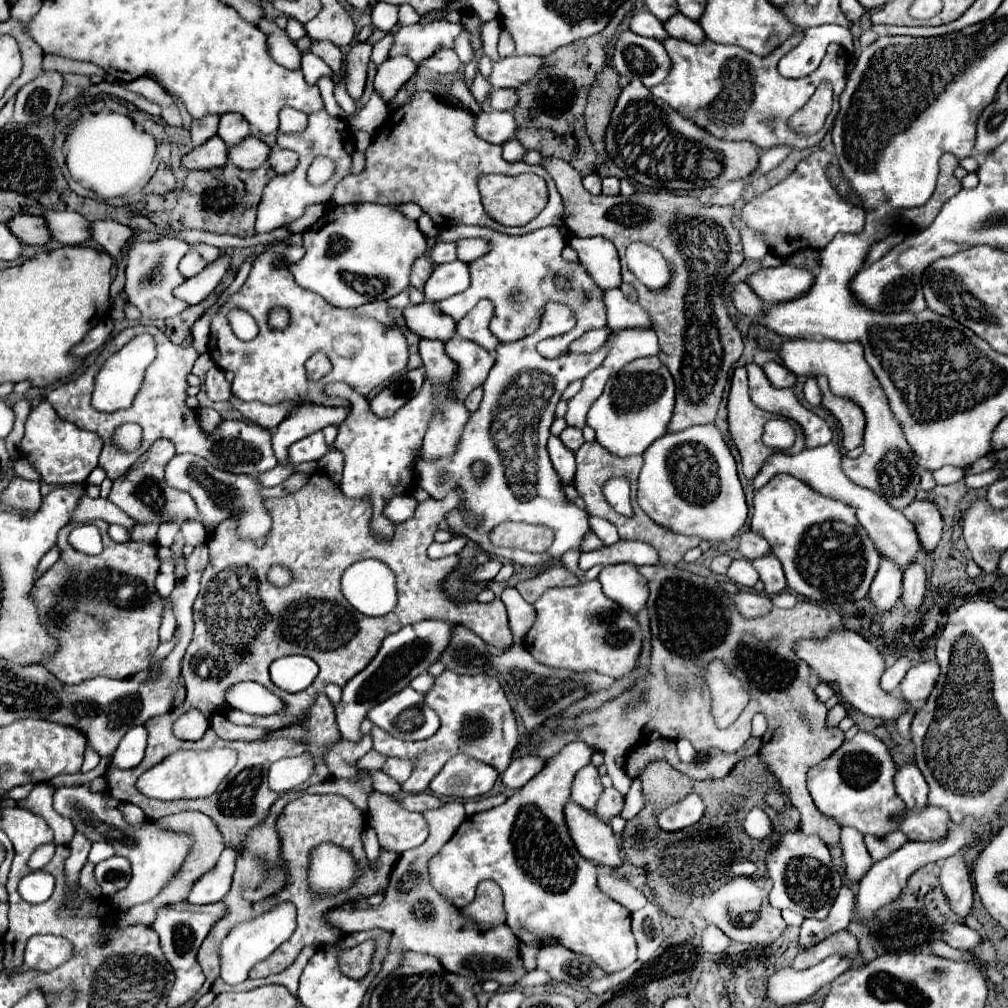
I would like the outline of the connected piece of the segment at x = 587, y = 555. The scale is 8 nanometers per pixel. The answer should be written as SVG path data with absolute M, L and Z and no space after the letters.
M616 541L610 547L602 547L596 551L580 553L579 564L580 570L586 571L594 565L610 565L610 563L632 563L636 567L642 565L656 565L658 555L656 551L640 541Z

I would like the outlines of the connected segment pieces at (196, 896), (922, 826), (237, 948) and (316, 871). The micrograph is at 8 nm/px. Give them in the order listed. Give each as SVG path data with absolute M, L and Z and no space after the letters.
M226 847L220 855L218 865L206 873L190 891L188 903L192 905L206 905L206 903L216 903L222 901L226 897L226 893L230 891L230 883L232 883L232 873L236 867L236 857L238 851L232 847Z
M926 807L918 811L906 811L900 819L900 831L908 835L912 841L936 841L946 837L950 815L940 807Z
M278 903L272 911L262 913L262 917L254 917L252 921L236 925L222 941L220 949L220 963L222 963L220 977L224 979L224 983L238 985L244 979L248 979L250 967L266 959L274 949L278 949L294 933L294 927L296 927L296 907L292 903Z
M324 843L310 855L310 885L316 893L338 893L348 889L358 875L358 863L340 847Z

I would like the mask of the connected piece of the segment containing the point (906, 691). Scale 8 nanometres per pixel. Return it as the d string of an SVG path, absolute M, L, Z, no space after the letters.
M922 661L914 665L900 683L900 693L908 703L924 703L936 685L940 667L936 661Z

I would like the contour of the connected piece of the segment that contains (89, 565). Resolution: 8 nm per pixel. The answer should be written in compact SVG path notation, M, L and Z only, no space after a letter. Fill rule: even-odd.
M92 521L92 525L102 533L104 551L94 557L74 551L68 543L72 527L62 527L56 543L60 559L42 577L38 577L30 591L38 607L40 623L58 641L58 651L44 659L42 665L66 685L78 685L100 675L126 679L148 669L148 665L152 665L156 633L164 607L164 601L158 599L154 587L160 569L156 547L136 541L116 543L106 533L108 523ZM78 603L94 603L90 613L86 611L86 620L85 615L78 615ZM70 615L77 618L70 621Z

